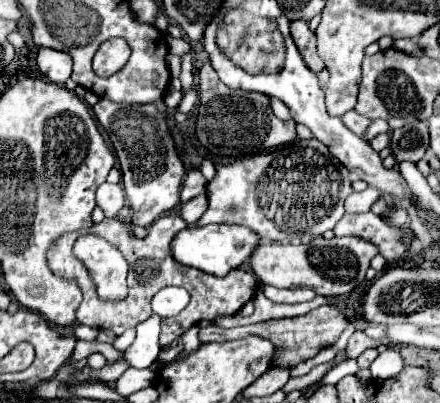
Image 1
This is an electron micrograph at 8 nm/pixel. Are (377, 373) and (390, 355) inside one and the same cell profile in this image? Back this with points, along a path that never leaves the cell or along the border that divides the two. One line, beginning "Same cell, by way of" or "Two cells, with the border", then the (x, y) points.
Same cell, by way of (384, 364)

